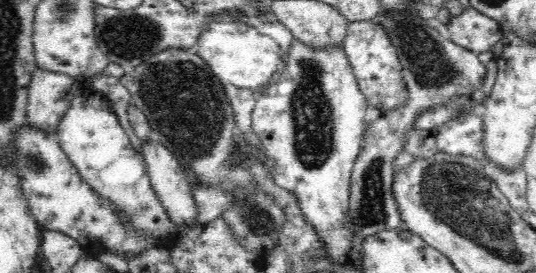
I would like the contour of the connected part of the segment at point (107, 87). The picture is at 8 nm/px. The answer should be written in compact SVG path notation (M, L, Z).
M102 72L92 75L92 77L95 77L95 79L93 79L90 87L99 91L110 100L112 110L116 113L119 123L129 135L131 144L140 153L143 141L136 135L128 116L128 105L133 104L130 92L119 82L118 77L104 76Z

